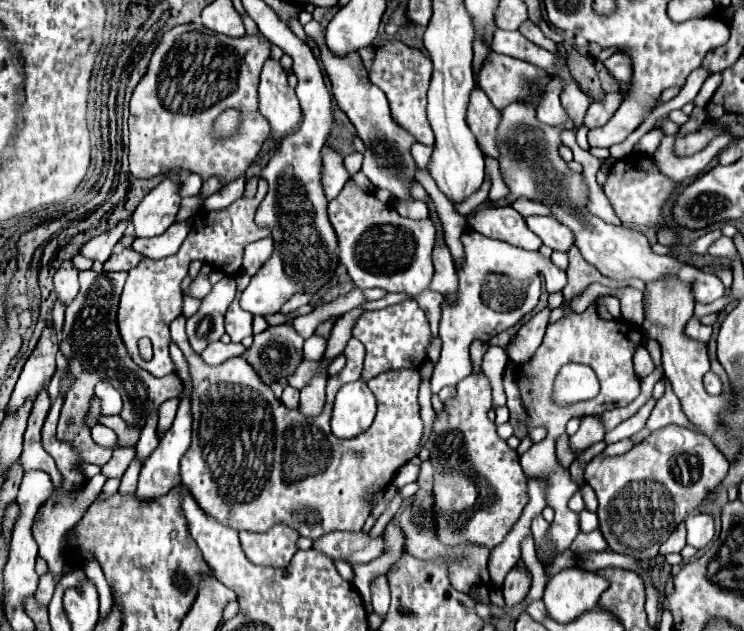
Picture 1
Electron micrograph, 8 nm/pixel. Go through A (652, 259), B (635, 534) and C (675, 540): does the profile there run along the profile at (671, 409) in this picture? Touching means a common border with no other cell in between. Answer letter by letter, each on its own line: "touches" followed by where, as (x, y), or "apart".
A: apart
B: touches (677, 425)
C: apart

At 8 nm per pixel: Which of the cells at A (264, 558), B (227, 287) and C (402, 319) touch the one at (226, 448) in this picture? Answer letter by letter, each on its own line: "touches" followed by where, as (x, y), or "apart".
A: touches (271, 528)
B: touches (189, 340)
C: touches (365, 354)

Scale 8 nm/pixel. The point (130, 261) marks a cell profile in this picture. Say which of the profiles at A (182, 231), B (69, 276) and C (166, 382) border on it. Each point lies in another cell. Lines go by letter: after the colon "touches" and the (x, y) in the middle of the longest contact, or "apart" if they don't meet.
A: touches (136, 251)
B: apart
C: touches (115, 271)

